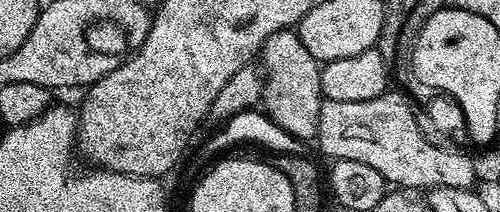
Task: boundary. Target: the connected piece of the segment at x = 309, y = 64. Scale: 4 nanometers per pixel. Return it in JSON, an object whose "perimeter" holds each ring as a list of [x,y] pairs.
{"perimeter":[[[292,28],[274,32],[260,47],[258,62],[264,73],[262,106],[268,117],[294,138],[315,139],[322,101],[321,63],[317,62],[314,56],[310,56],[306,44],[302,44],[299,33]]]}

